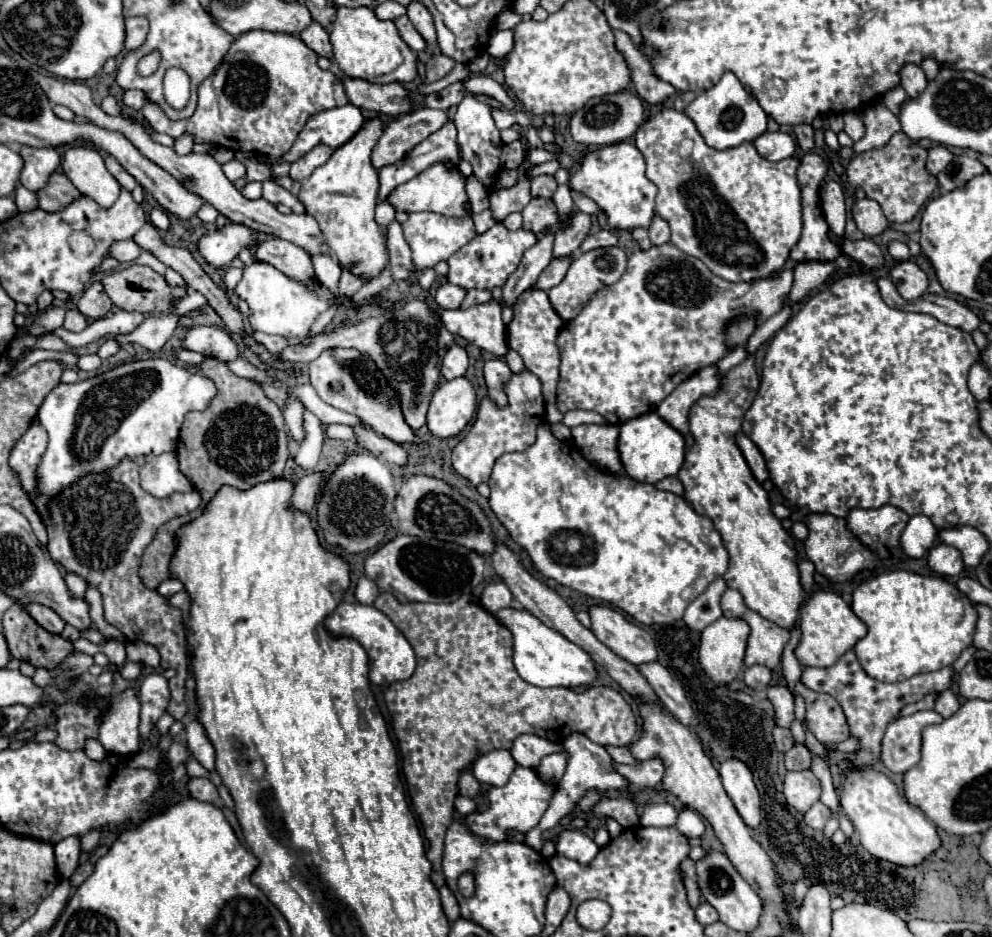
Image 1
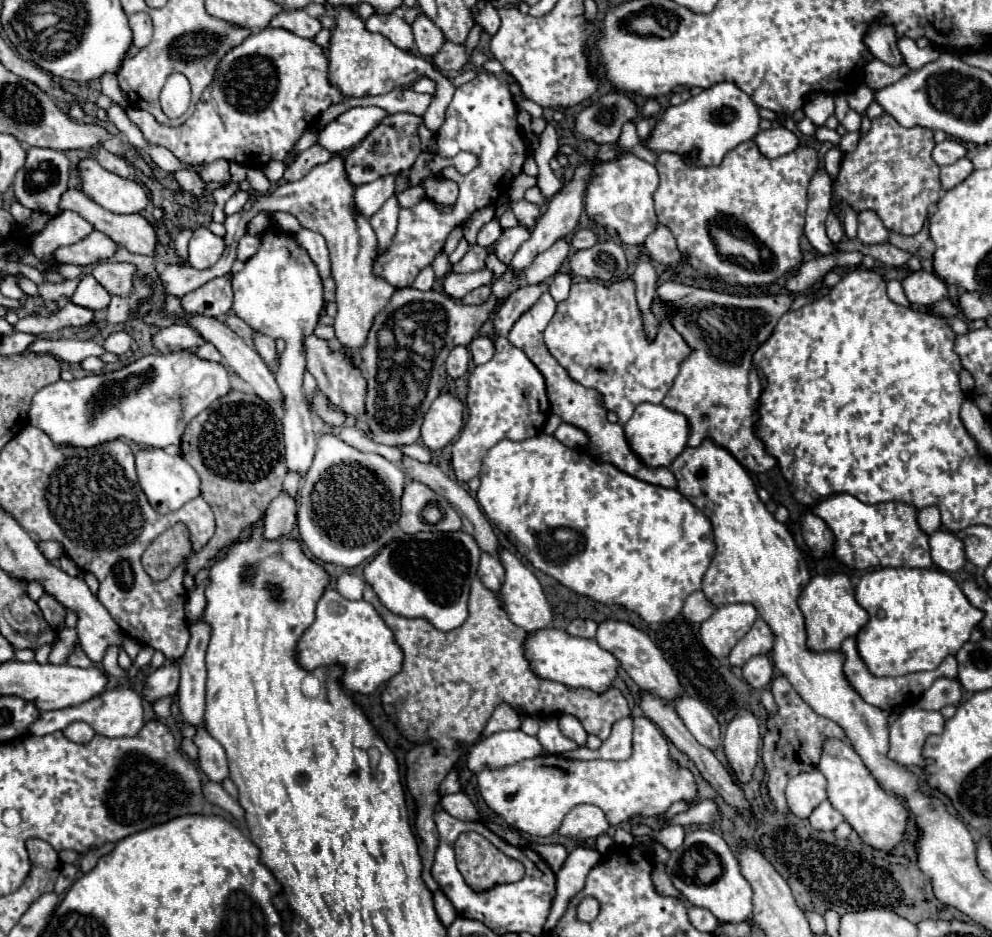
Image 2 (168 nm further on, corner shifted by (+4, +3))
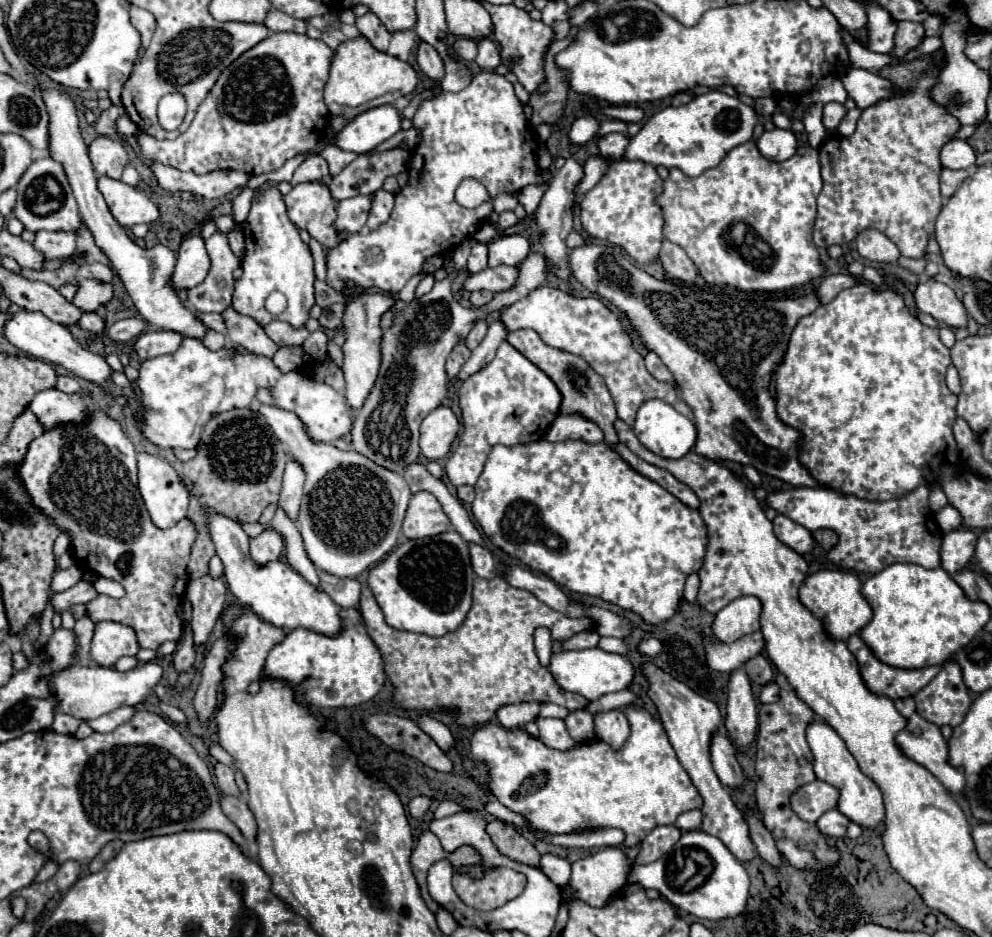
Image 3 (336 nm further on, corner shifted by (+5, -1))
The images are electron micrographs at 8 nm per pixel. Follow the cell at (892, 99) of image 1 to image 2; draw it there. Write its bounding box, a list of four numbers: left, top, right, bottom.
[863,61,909,89]

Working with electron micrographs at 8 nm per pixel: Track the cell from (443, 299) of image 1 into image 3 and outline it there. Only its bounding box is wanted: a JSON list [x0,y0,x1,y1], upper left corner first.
[462,265,518,293]

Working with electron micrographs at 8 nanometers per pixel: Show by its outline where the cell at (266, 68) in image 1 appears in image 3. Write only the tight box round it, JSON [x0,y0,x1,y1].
[136,33,334,175]

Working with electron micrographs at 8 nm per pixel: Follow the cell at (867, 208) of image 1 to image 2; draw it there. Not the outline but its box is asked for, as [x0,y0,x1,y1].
[857,211,889,245]

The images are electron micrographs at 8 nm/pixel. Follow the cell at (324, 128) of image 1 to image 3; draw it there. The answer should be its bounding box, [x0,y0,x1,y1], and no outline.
[336,105,400,153]

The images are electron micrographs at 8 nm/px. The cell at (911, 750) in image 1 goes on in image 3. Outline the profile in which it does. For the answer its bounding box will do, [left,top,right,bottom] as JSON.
[896,713,964,791]

